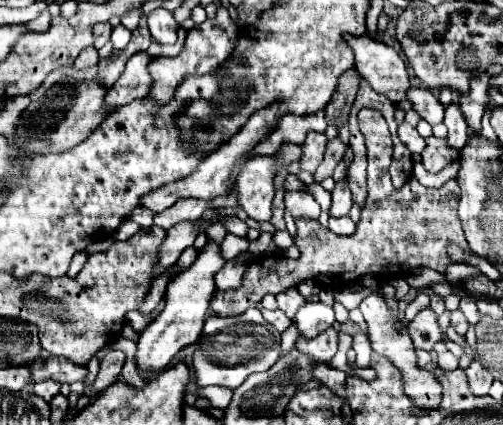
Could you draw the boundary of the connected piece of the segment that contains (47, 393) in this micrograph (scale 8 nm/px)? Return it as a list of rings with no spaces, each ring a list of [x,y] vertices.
[[[43,381],[43,383],[37,383],[33,385],[33,393],[43,397],[45,401],[51,401],[55,395],[59,395],[59,383],[53,383],[53,381]]]

